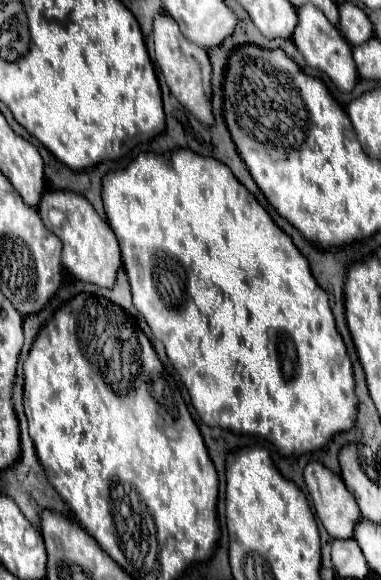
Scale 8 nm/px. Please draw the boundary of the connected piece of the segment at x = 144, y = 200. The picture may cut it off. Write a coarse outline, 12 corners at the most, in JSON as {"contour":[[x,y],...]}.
{"contour":[[190,148],[102,180],[200,418],[326,448],[352,364],[308,260]]}

